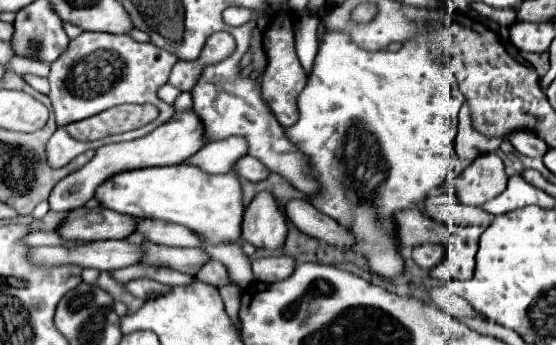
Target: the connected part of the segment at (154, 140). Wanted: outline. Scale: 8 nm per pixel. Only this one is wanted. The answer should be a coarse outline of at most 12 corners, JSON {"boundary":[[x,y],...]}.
{"boundary":[[193,109],[103,145],[61,179],[51,211],[83,207],[115,173],[185,163],[205,145]]}

